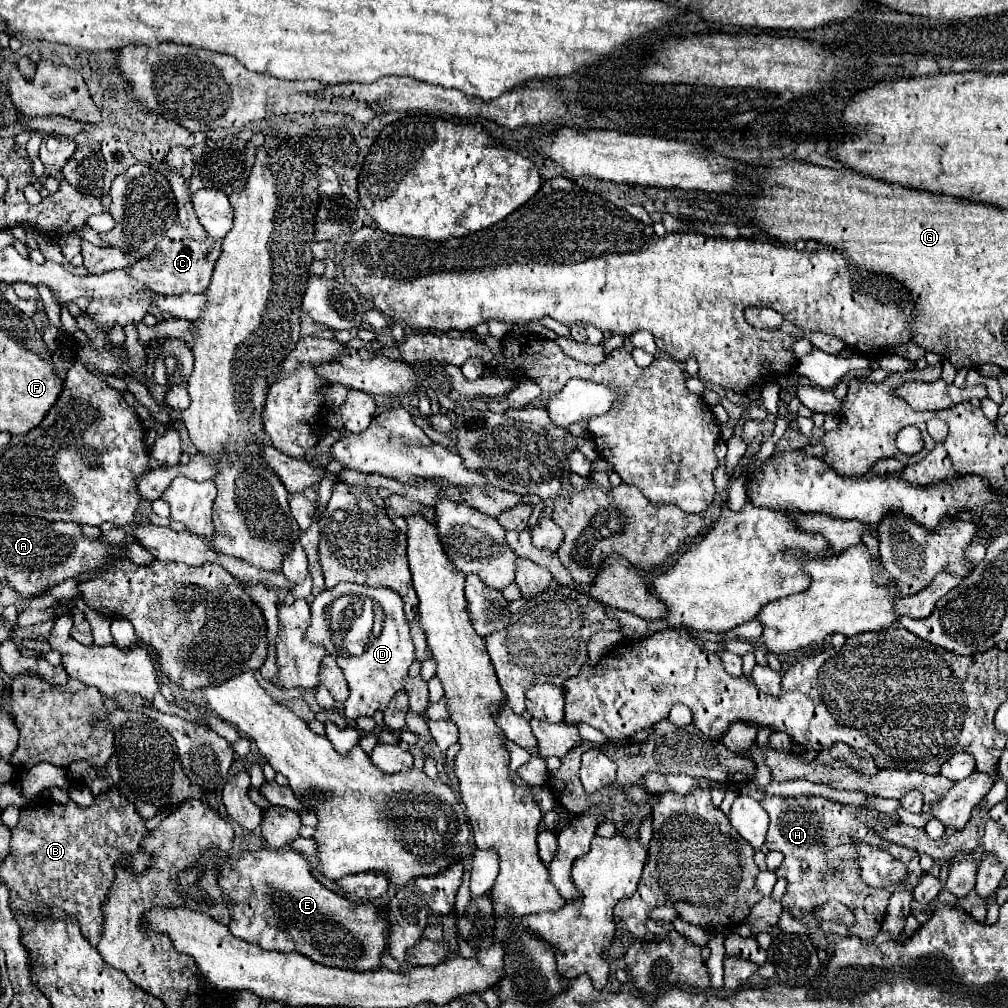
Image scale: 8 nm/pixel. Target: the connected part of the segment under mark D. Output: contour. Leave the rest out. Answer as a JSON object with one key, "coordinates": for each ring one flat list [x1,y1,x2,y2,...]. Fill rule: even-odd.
{"coordinates":[[352,582,336,584,330,590,320,592,310,604,312,622,306,638,316,644,324,644,328,654,336,658,348,680,350,696,344,702,344,714,350,720,358,716,372,716,376,710,386,710,394,692,402,690,402,678,414,662,414,644,410,638,410,626,404,616,404,602,392,588,362,586],[364,596,374,602,376,610,382,610,378,632,360,632,356,622,356,598]]}

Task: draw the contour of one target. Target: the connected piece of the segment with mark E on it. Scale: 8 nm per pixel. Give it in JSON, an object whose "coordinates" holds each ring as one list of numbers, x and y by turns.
{"coordinates":[[292,848,282,850,258,850,244,852,240,856,228,858,224,864,218,884,224,888,228,900,232,922,230,932,250,944,258,944,264,950,294,950,306,958,332,968,344,968,354,972,370,972,384,968,382,956,386,952,390,924,386,924,386,910,380,910,374,904,352,902,332,890,328,890,310,870,310,862]]}

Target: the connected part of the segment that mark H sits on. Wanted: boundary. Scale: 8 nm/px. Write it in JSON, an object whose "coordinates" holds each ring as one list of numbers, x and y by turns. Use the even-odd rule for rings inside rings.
{"coordinates":[[764,796,760,804,770,816,766,848,780,850,784,854,784,862,780,864,776,874,788,880,788,890,780,902,782,906,790,908,794,918,798,918,802,910,812,910,816,906,822,906,828,900,838,900,854,914,856,922,852,926,832,922,832,926,822,926,826,932,834,932,840,936,858,936,862,940,872,940,878,934,886,914,888,898,896,890,896,886,890,886,886,890,874,890,860,880,858,868,856,864,852,864,852,854,850,854,850,848,854,842,866,842,866,844,878,846,890,852,902,864,906,864,908,866,908,878,904,882,906,886,914,888,922,876,922,868,918,864,918,852,880,838,866,822,862,822,856,816,852,806,844,806,820,796,808,796,808,798,806,796,798,796,798,798],[802,862,806,862,808,868,802,868,800,866]]}

